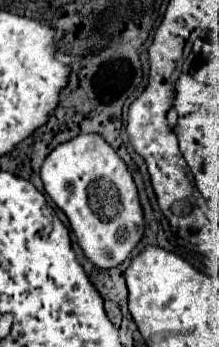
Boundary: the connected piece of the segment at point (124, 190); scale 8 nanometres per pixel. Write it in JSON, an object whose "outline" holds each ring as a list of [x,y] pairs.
{"outline":[[[81,132],[75,138],[61,142],[43,160],[41,180],[43,180],[45,192],[51,196],[51,200],[67,214],[69,224],[79,240],[79,246],[83,248],[85,256],[95,266],[99,266],[99,268],[119,266],[131,254],[135,244],[141,240],[145,224],[143,224],[143,210],[141,210],[141,204],[137,198],[137,186],[135,186],[131,172],[127,170],[123,158],[103,136]]]}

